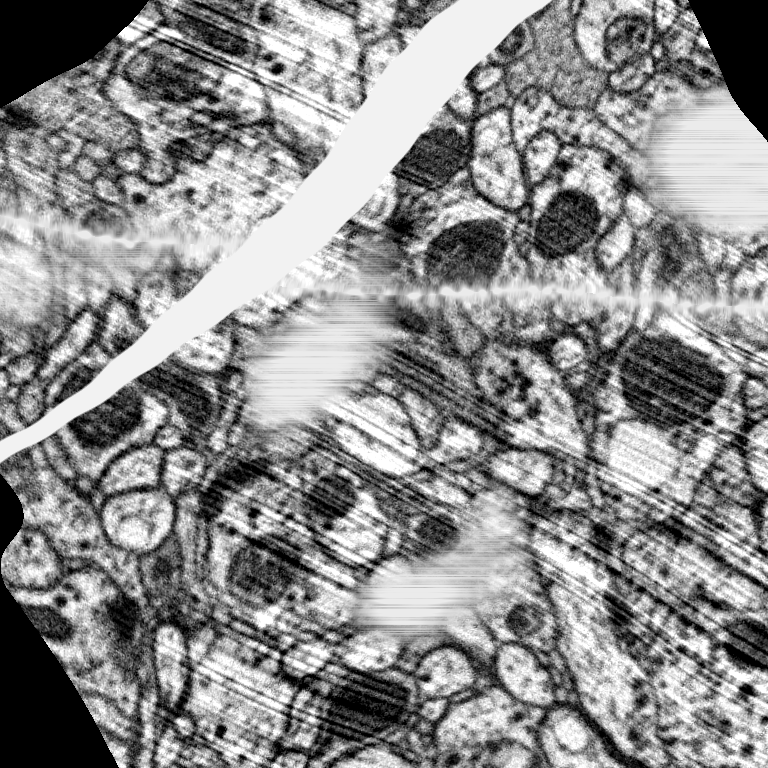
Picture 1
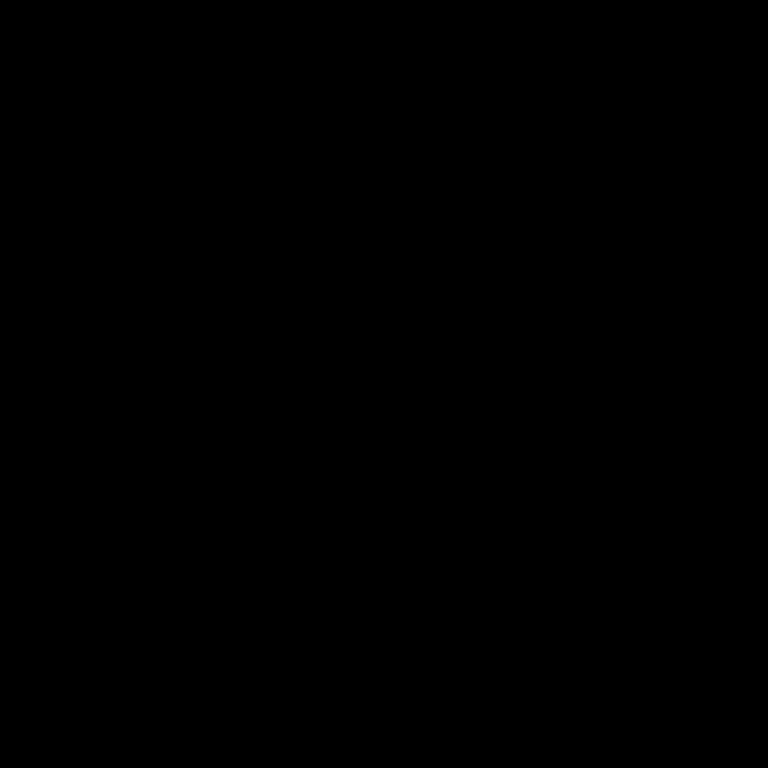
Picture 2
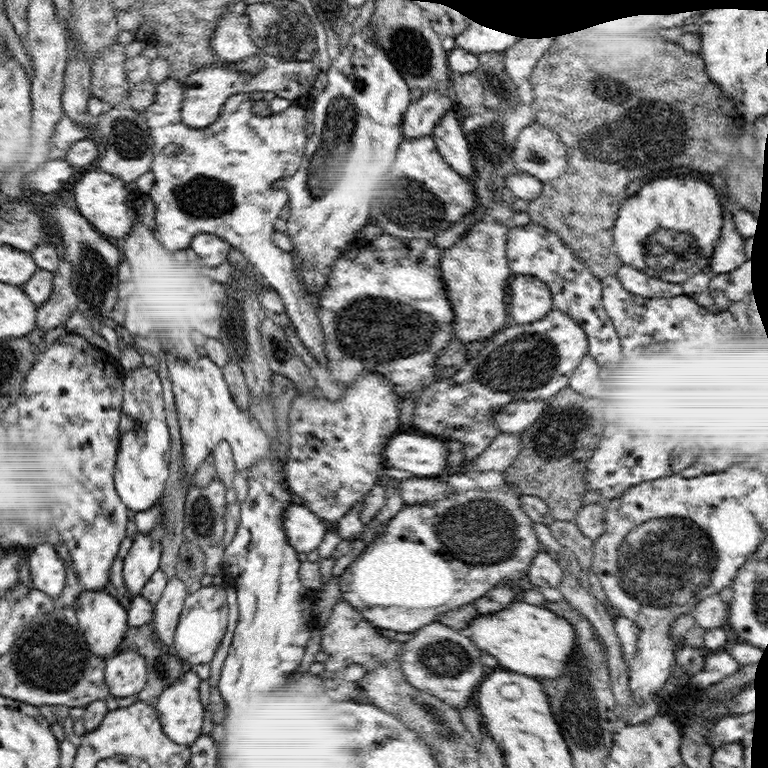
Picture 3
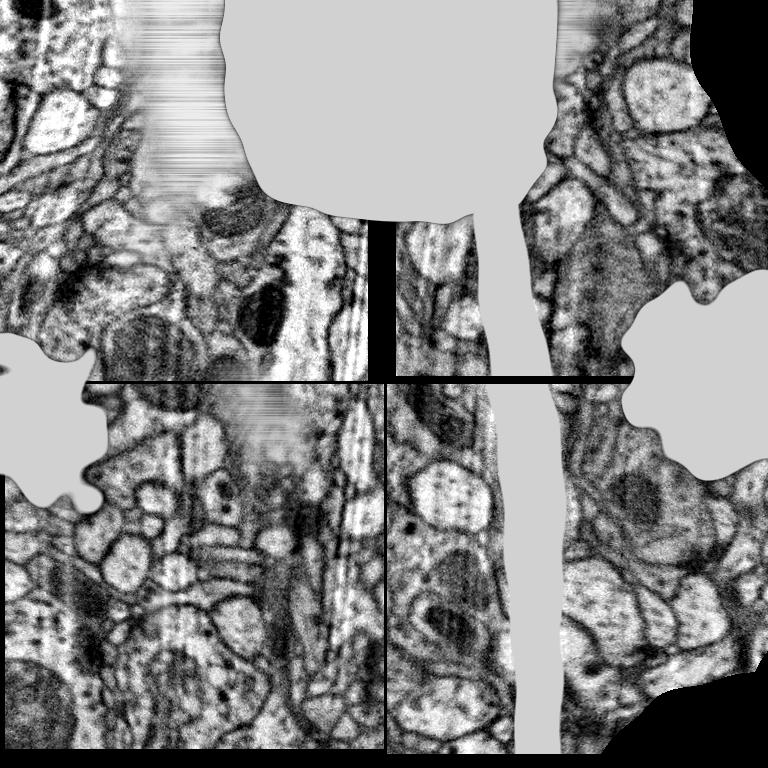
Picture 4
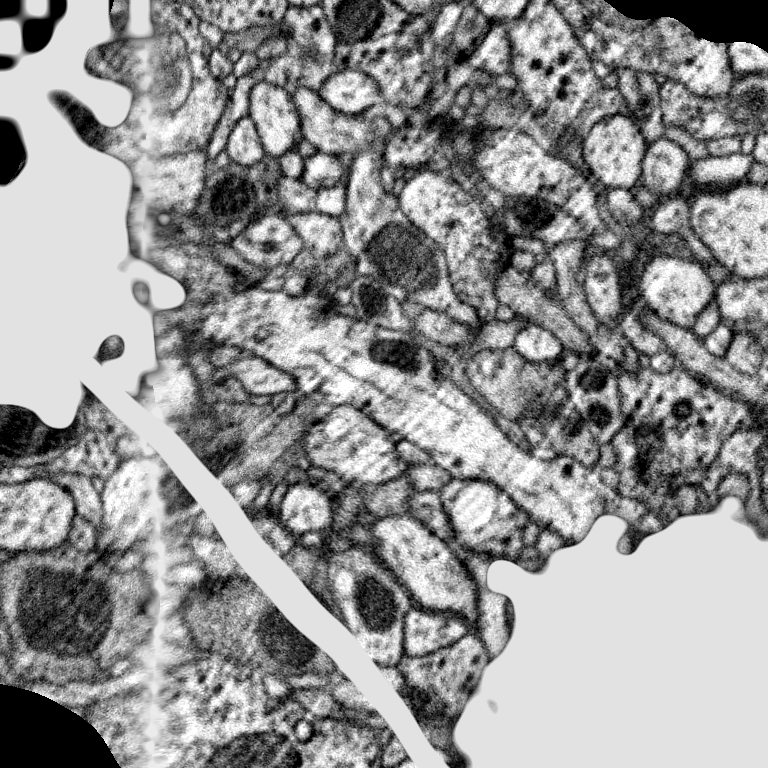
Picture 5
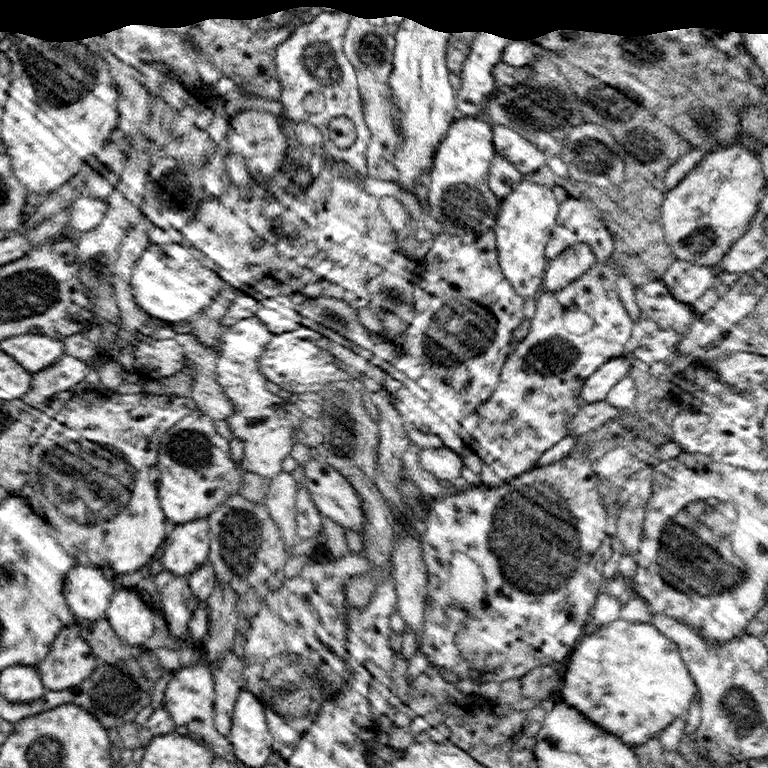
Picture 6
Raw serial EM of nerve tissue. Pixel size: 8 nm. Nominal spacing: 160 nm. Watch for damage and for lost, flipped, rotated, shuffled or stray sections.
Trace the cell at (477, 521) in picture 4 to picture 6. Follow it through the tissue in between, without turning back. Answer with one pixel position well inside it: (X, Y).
(625, 678)

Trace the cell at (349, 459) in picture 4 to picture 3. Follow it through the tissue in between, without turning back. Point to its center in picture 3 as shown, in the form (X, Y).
(302, 528)

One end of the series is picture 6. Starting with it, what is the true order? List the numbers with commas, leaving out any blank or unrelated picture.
6, 1, 3, 5, 4

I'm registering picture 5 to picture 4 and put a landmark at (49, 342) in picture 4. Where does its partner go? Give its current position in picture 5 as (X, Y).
(462, 196)

